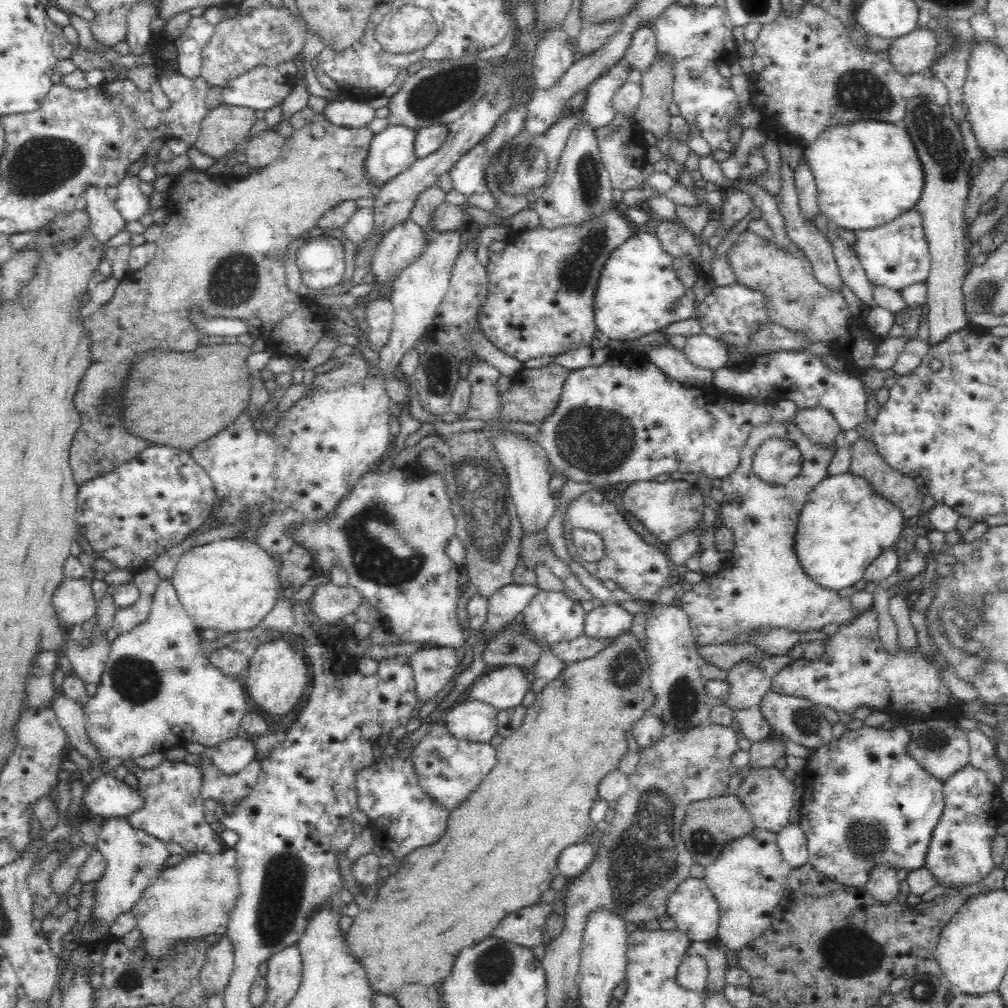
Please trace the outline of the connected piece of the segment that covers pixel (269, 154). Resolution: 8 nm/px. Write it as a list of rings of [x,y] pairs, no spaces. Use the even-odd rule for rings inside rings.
[[[273,129],[263,130],[253,136],[244,150],[248,158],[247,165],[252,169],[264,169],[266,165],[278,159],[286,139]]]

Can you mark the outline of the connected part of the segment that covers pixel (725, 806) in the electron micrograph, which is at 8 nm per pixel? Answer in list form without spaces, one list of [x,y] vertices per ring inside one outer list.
[[[726,794],[689,802],[686,806],[684,822],[680,826],[680,838],[684,846],[689,849],[694,862],[708,866],[718,858],[718,854],[722,852],[726,842],[750,833],[755,827],[750,813],[742,801],[734,794]]]

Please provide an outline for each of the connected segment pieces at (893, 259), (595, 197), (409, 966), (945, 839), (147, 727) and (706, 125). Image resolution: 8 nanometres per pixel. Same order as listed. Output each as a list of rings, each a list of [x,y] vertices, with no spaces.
[[[914,206],[896,218],[873,229],[854,231],[854,253],[872,286],[886,286],[901,291],[915,282],[925,282],[931,268],[929,244],[920,211]]]
[[[578,125],[567,138],[554,177],[548,181],[548,187],[541,197],[534,200],[542,227],[553,229],[583,222],[592,223],[616,203],[612,198],[611,177],[602,163],[594,130],[590,125]]]
[[[629,628],[624,632],[614,636],[612,644],[603,647],[595,656],[574,662],[566,663],[564,668],[560,670],[556,678],[548,684],[535,696],[533,703],[526,708],[526,714],[522,720],[522,724],[510,735],[504,738],[502,742],[494,748],[496,751],[496,762],[492,770],[486,774],[486,778],[482,779],[482,783],[472,793],[468,794],[468,798],[463,800],[449,811],[450,820],[448,820],[448,828],[444,832],[444,836],[434,842],[434,846],[422,846],[418,850],[412,850],[404,862],[398,866],[398,870],[394,874],[389,874],[388,880],[381,884],[378,890],[378,898],[374,902],[370,902],[370,898],[359,906],[360,911],[352,914],[353,922],[350,928],[344,934],[344,945],[348,949],[348,953],[360,961],[360,965],[366,971],[366,981],[369,983],[373,994],[386,994],[393,996],[396,990],[402,986],[410,986],[410,984],[420,984],[421,986],[437,986],[443,983],[444,979],[450,974],[450,966],[456,958],[456,952],[462,950],[464,946],[472,946],[478,944],[482,938],[490,936],[494,932],[494,928],[498,926],[498,922],[508,916],[510,912],[516,912],[526,906],[539,902],[540,896],[550,887],[550,880],[557,875],[558,854],[572,844],[589,838],[589,828],[592,824],[590,820],[590,808],[596,800],[598,800],[597,787],[600,778],[610,770],[618,768],[620,756],[626,752],[626,736],[624,732],[628,732],[632,728],[632,724],[638,720],[654,702],[654,693],[650,689],[650,663],[648,662],[648,654],[644,647],[640,645],[636,635]]]
[[[963,766],[943,781],[945,793],[944,810],[928,842],[924,854],[924,867],[932,873],[936,884],[946,884],[947,888],[961,889],[976,885],[995,867],[991,846],[996,828],[1004,822],[1005,801],[1000,788],[990,782],[987,774],[972,766]]]
[[[161,580],[158,584],[156,592],[152,596],[152,604],[150,606],[150,612],[148,612],[148,618],[140,624],[139,622],[128,632],[124,634],[118,634],[118,637],[109,646],[109,656],[106,662],[104,662],[104,670],[100,674],[100,682],[96,686],[96,692],[89,698],[89,701],[83,705],[84,720],[86,723],[86,733],[94,745],[94,749],[98,751],[100,757],[104,760],[108,760],[110,757],[116,756],[123,761],[128,759],[135,759],[145,754],[153,752],[163,751],[172,747],[184,747],[187,742],[199,742],[205,747],[216,746],[223,740],[228,738],[234,738],[234,736],[241,734],[241,720],[245,717],[245,714],[250,711],[250,704],[246,700],[246,692],[242,689],[243,678],[230,676],[224,674],[221,670],[218,670],[217,666],[214,666],[210,662],[210,658],[205,656],[202,650],[200,636],[200,628],[196,626],[192,619],[186,614],[183,606],[178,600],[176,590],[172,585],[171,580]]]
[[[676,2],[666,6],[653,24],[656,39],[658,40],[657,50],[660,53],[670,53],[674,58],[674,80],[673,80],[673,102],[679,107],[679,114],[688,123],[695,122],[701,130],[711,150],[724,150],[732,152],[732,144],[728,141],[728,118],[737,110],[737,95],[734,92],[729,79],[719,74],[719,67],[722,64],[731,64],[737,58],[737,44],[733,36],[734,24],[730,21],[727,7],[722,5],[678,5]]]

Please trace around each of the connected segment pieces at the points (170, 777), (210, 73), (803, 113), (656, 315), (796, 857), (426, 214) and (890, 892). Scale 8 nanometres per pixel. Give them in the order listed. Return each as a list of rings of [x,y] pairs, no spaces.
[[[165,758],[151,769],[137,767],[135,775],[140,782],[142,806],[127,816],[134,828],[143,830],[159,841],[176,842],[189,854],[218,854],[228,848],[219,832],[214,831],[204,819],[204,805],[201,802],[203,770],[199,765],[186,763],[185,760],[174,762]]]
[[[265,2],[247,13],[236,13],[226,17],[215,28],[214,35],[202,48],[201,75],[210,87],[226,86],[229,80],[245,74],[257,65],[276,67],[297,57],[307,38],[307,23],[302,17],[290,15],[285,5]]]
[[[810,1],[802,2],[802,8],[798,10],[781,8],[774,22],[762,25],[758,39],[753,43],[756,55],[764,62],[764,70],[754,74],[751,101],[761,113],[762,132],[772,130],[773,140],[778,143],[796,143],[804,147],[830,127],[861,120],[901,125],[912,98],[924,98],[940,107],[949,102],[948,90],[942,81],[936,80],[928,71],[911,76],[900,74],[890,62],[890,50],[874,52],[852,44],[840,19]]]
[[[636,232],[627,238],[612,254],[606,258],[599,274],[597,288],[594,292],[594,325],[603,332],[604,338],[612,340],[635,340],[654,332],[665,329],[671,322],[686,320],[696,316],[696,295],[692,287],[684,287],[672,269],[672,257],[662,249],[660,241],[654,233]]]
[[[799,821],[790,822],[777,832],[777,845],[780,847],[783,859],[792,868],[798,868],[808,862],[807,836]]]
[[[437,184],[428,187],[423,193],[419,194],[416,204],[409,214],[409,219],[414,221],[418,227],[422,227],[426,245],[431,243],[439,234],[433,228],[431,220],[438,206],[444,204],[445,196],[446,193]]]
[[[874,864],[868,870],[868,878],[864,884],[865,889],[876,899],[878,902],[890,902],[900,894],[898,889],[899,880],[896,876],[896,869],[883,864]]]

